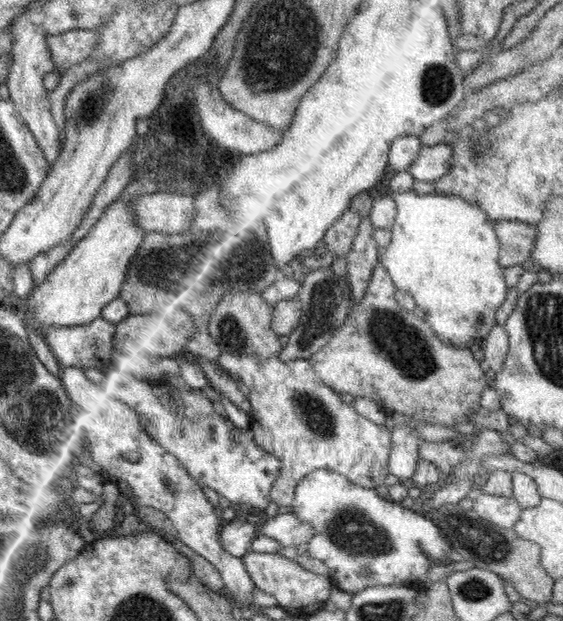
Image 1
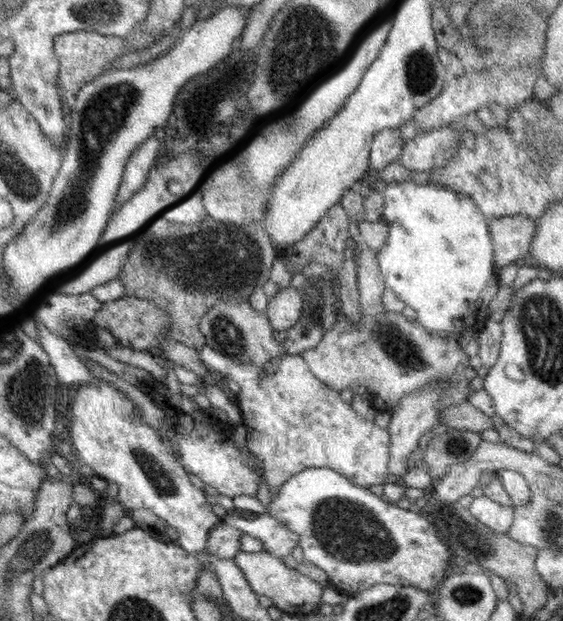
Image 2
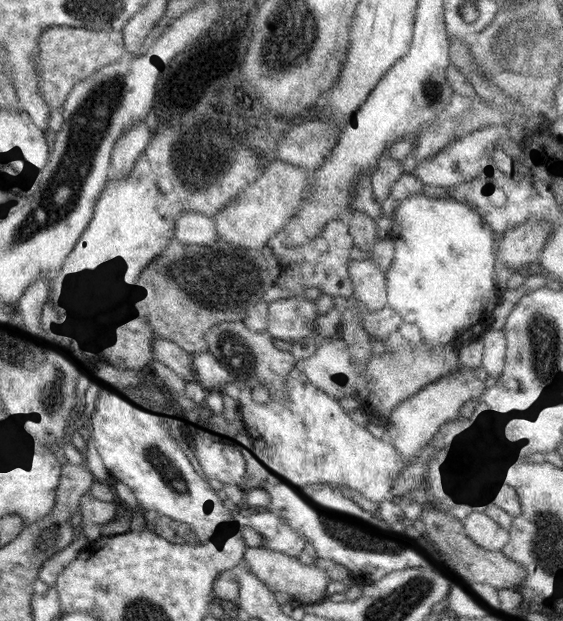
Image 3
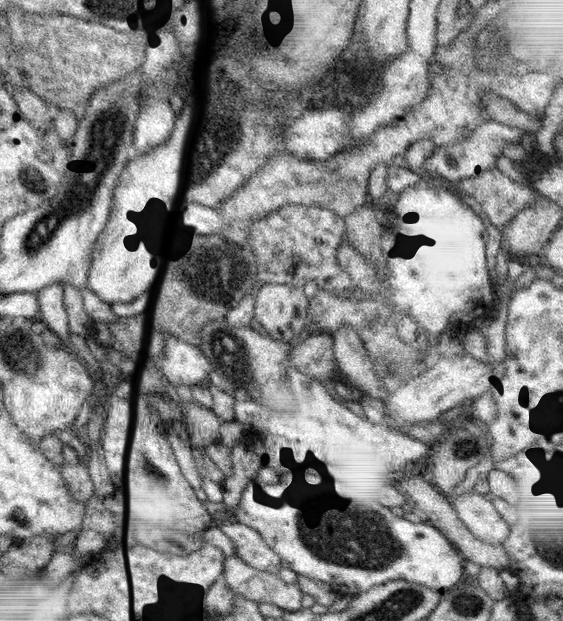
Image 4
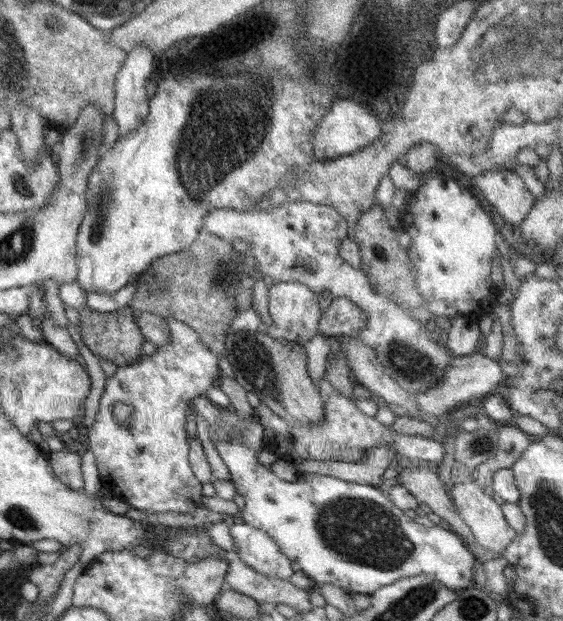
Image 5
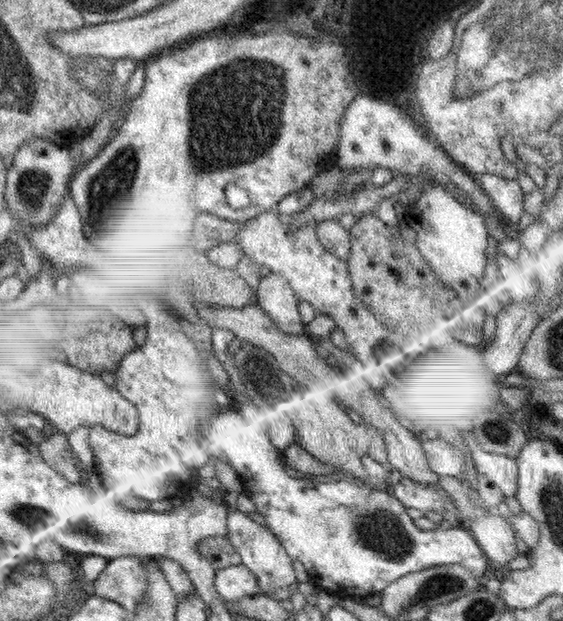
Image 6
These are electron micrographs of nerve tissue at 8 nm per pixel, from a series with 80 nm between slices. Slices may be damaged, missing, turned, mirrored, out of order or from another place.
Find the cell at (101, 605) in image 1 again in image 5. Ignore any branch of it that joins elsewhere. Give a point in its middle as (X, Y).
(142, 597)

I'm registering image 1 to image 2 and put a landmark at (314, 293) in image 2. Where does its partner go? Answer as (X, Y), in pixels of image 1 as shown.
(323, 294)

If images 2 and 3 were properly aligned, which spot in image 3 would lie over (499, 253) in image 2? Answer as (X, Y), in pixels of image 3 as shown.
(501, 265)

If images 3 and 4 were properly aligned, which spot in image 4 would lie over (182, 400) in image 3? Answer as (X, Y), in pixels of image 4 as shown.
(170, 394)

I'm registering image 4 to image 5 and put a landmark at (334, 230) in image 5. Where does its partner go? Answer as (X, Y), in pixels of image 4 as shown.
(324, 229)

